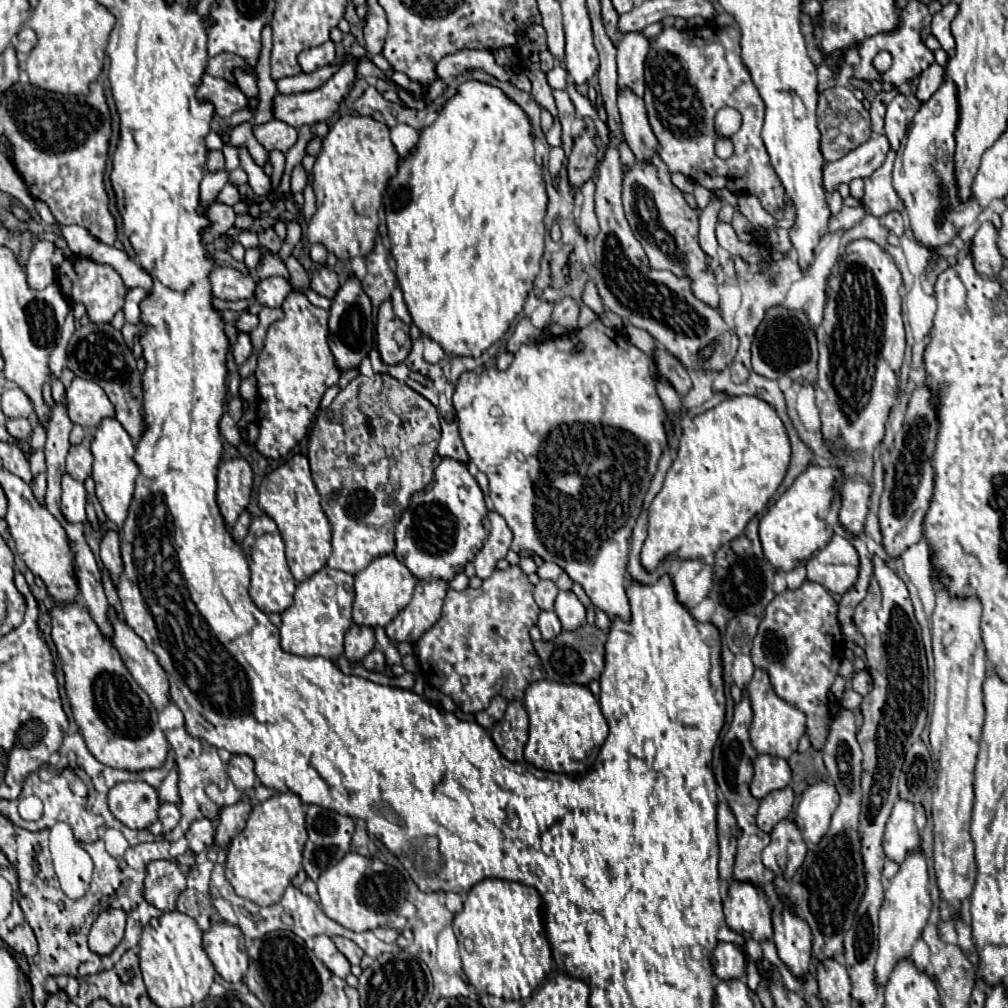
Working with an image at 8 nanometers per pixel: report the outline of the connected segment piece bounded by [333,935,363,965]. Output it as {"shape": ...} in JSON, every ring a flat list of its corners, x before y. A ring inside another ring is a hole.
{"shape":[[333,937,333,943,337,945,337,949,349,959,351,965,359,965,361,963,361,957,363,957,363,951,357,943,353,943,351,939,345,939,345,937]]}

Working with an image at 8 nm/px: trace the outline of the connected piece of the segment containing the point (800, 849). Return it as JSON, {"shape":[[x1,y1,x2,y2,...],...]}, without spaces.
{"shape":[[783,819,771,831,771,843,763,851,763,863,777,877,791,879,805,861,807,845,793,821]]}

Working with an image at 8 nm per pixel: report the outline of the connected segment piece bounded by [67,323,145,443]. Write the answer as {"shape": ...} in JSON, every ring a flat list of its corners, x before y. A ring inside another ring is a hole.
{"shape":[[89,323,79,327,69,345,67,345,67,367,81,379,89,379,97,383,111,403,115,405,115,417,129,433,133,443,141,439,141,431,145,431,145,419,141,419,141,373,137,371,137,361,133,351,127,347,121,331,113,329,111,325,97,325]]}

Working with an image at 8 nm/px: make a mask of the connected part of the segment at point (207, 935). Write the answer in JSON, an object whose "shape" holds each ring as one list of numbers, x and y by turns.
{"shape":[[211,923,211,929,203,933,203,947,209,955,215,971,229,983,239,983,249,965,243,933,237,925]]}

